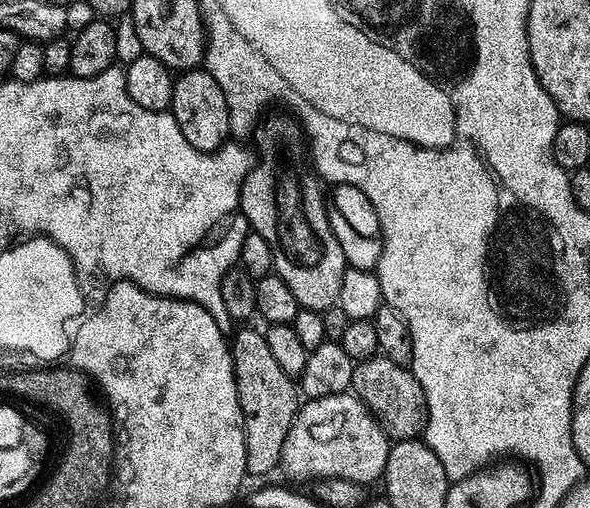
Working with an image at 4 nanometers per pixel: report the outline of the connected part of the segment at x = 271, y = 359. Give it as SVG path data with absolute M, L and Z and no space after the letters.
M249 328L238 329L231 338L233 375L245 425L245 469L250 475L269 474L281 465L287 432L297 419L299 390L294 379L279 368L271 348L267 348L264 333L245 329Z

